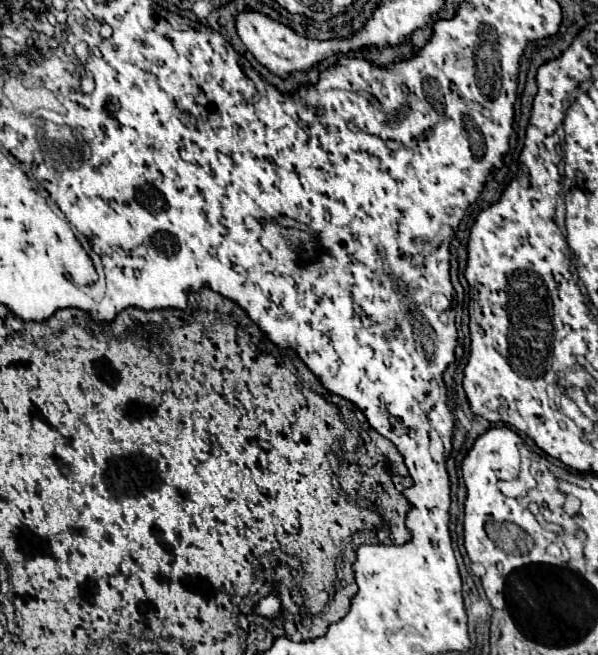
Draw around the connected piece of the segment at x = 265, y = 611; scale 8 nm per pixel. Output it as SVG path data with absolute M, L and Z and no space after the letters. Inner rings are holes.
M269 594L269 596L261 598L259 604L255 606L255 614L267 616L267 618L275 618L275 616L279 616L281 612L283 612L283 608L281 608L281 600L279 600L277 594Z

